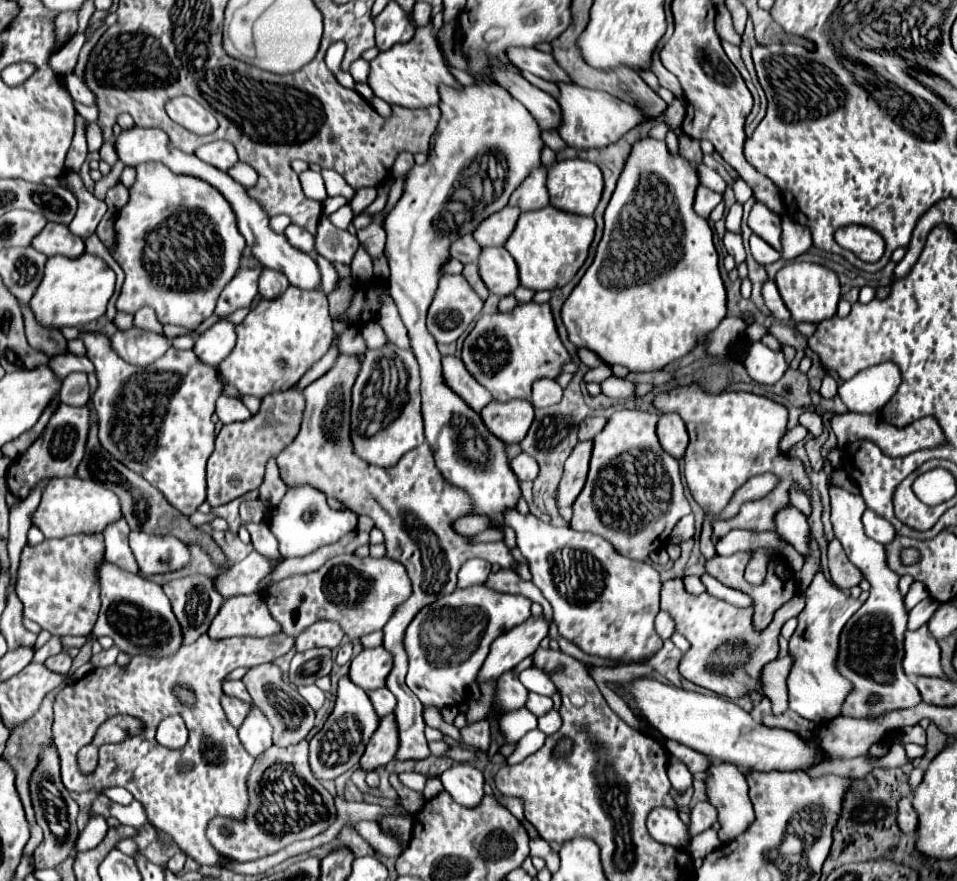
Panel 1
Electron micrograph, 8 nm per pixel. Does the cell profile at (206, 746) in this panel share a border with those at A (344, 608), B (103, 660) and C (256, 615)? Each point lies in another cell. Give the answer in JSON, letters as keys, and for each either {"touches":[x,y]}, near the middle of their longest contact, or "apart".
{"A":{"touches":[288,634]},"B":{"touches":[105,666]},"C":{"touches":[242,634]}}

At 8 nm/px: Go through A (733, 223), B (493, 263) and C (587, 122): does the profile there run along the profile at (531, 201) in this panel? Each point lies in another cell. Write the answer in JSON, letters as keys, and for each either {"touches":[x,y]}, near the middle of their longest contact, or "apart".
{"A":"apart","B":"apart","C":"apart"}

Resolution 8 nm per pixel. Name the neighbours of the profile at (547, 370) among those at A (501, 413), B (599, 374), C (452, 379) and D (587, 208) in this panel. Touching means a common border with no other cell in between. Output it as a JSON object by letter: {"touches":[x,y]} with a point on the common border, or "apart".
{"A":{"touches":[510,399]},"B":"apart","C":{"touches":[476,379]},"D":"apart"}

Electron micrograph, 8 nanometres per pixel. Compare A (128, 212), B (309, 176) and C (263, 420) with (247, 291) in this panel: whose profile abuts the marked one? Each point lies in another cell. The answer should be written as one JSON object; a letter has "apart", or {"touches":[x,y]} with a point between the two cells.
{"A":{"touches":[223,288]},"B":"apart","C":"apart"}

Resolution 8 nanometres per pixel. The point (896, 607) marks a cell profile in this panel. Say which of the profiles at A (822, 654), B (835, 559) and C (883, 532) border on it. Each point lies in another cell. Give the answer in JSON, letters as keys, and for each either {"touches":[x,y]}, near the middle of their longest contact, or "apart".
{"A":{"touches":[837,658]},"B":{"touches":[848,557]},"C":{"touches":[866,533]}}

